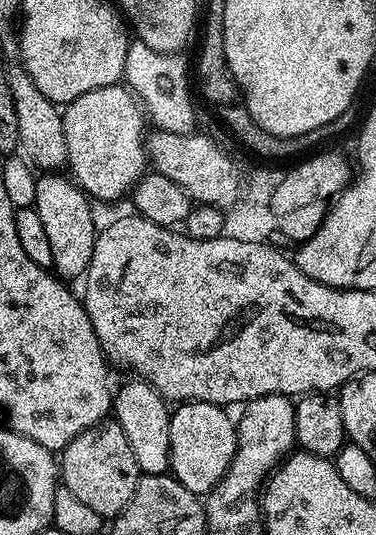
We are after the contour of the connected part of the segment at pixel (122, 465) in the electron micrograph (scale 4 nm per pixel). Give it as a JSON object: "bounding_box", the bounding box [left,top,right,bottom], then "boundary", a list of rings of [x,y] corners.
{"bounding_box":[60,418,139,518],"boundary":[[[107,418],[96,427],[84,430],[60,452],[61,483],[72,490],[80,502],[86,503],[104,518],[119,516],[124,506],[128,506],[128,498],[132,498],[136,490],[139,475],[132,446],[128,446],[124,430],[120,430],[118,421],[113,418]]]}

